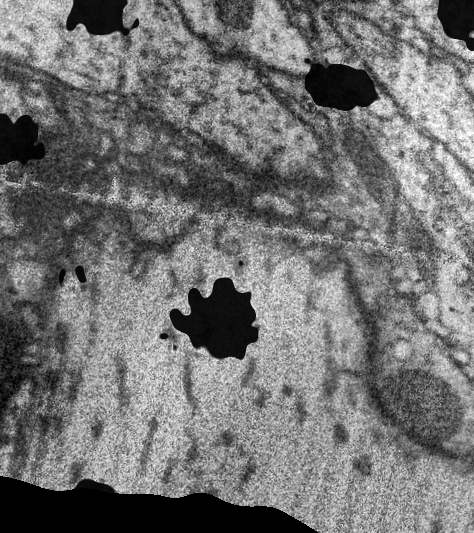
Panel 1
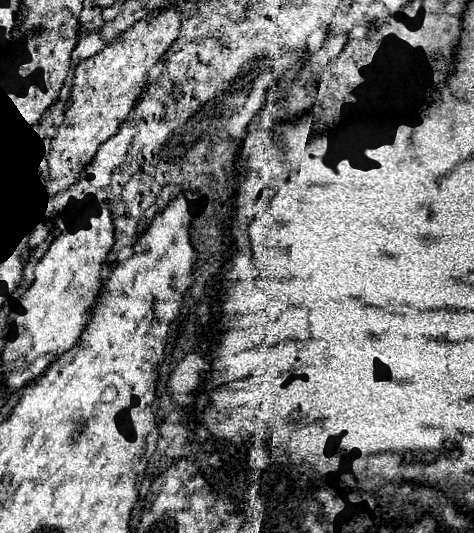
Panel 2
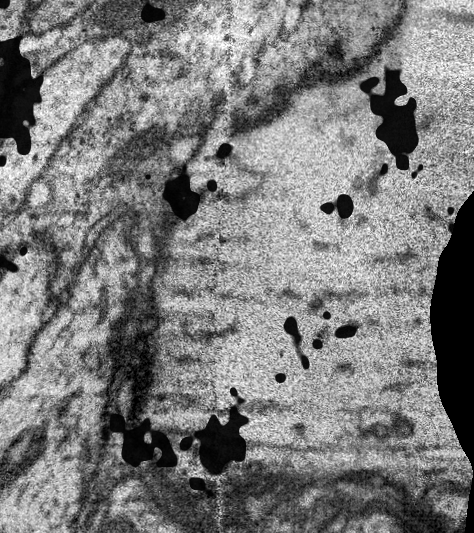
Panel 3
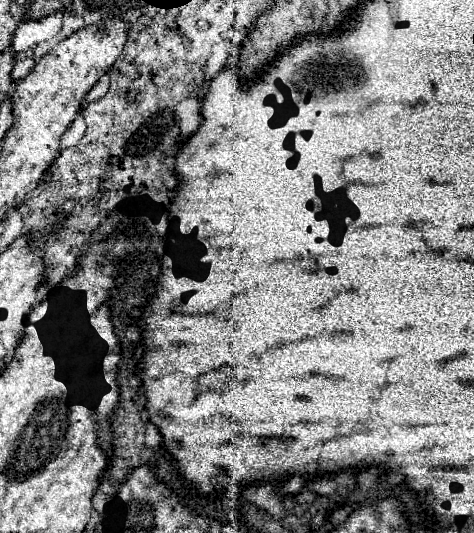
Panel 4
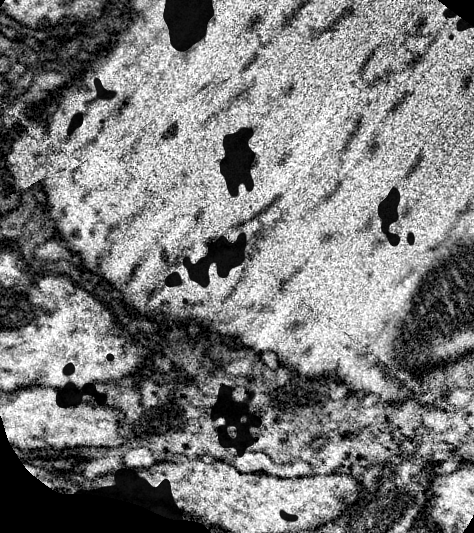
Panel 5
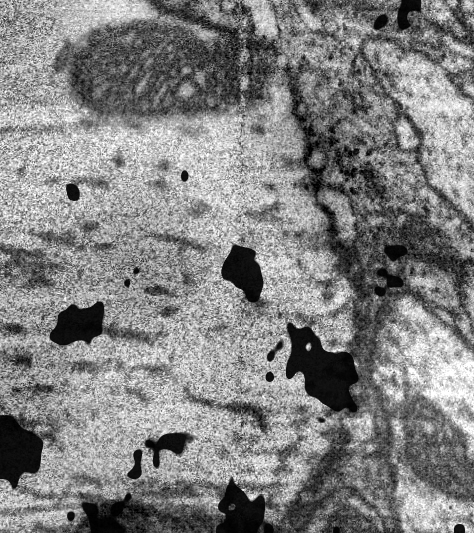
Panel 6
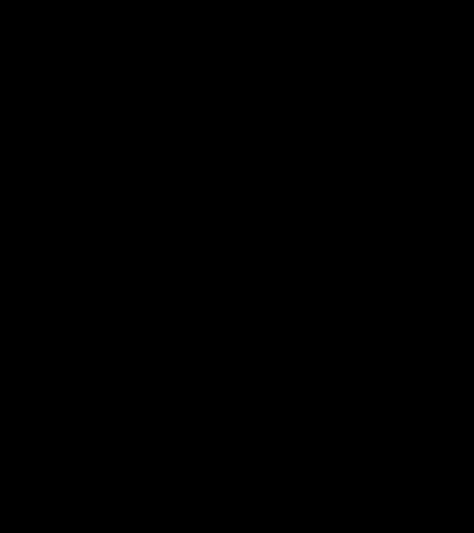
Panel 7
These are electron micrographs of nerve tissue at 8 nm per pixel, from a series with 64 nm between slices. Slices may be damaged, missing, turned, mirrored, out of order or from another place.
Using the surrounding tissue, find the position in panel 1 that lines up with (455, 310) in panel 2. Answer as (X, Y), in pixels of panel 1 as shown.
(188, 408)

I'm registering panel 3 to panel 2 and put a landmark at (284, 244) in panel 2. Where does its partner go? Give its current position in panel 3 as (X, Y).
(243, 263)

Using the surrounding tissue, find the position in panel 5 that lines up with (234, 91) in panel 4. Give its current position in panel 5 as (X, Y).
(383, 358)

